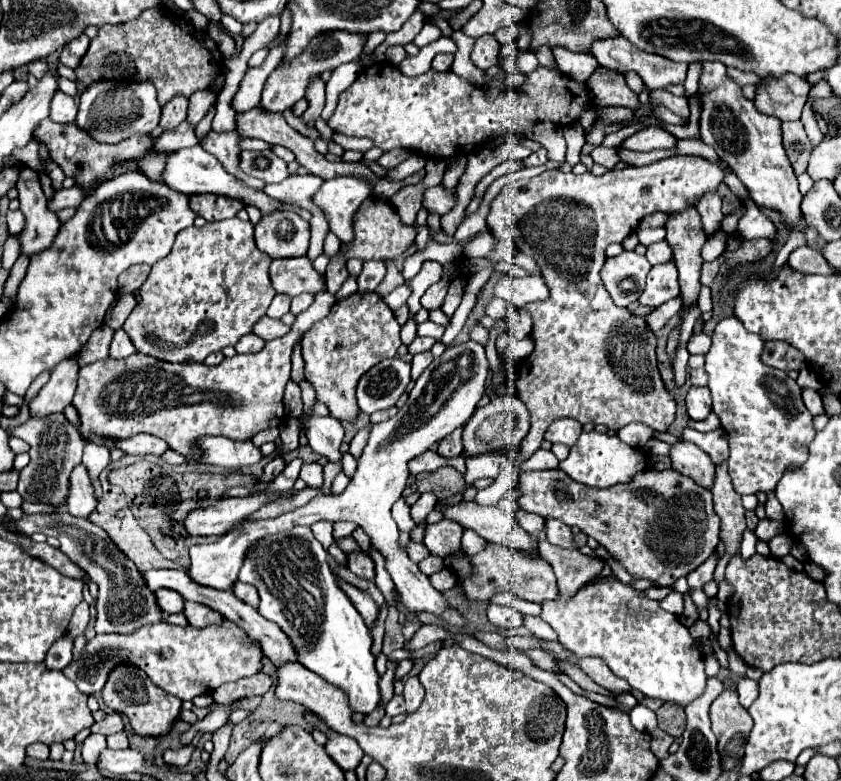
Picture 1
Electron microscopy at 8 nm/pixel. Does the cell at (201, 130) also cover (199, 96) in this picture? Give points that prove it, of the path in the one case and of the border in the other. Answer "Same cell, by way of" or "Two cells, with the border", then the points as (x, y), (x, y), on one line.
Two cells, with the border (196, 126), (203, 118), (205, 118), (206, 113), (208, 113), (208, 111), (210, 110), (210, 107), (213, 107), (213, 104), (217, 101)

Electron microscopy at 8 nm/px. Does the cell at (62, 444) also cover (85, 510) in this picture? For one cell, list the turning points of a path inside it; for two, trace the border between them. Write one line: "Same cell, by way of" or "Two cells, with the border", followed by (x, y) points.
Two cells, with the border (64, 507), (69, 493), (71, 472), (78, 465), (82, 464)

